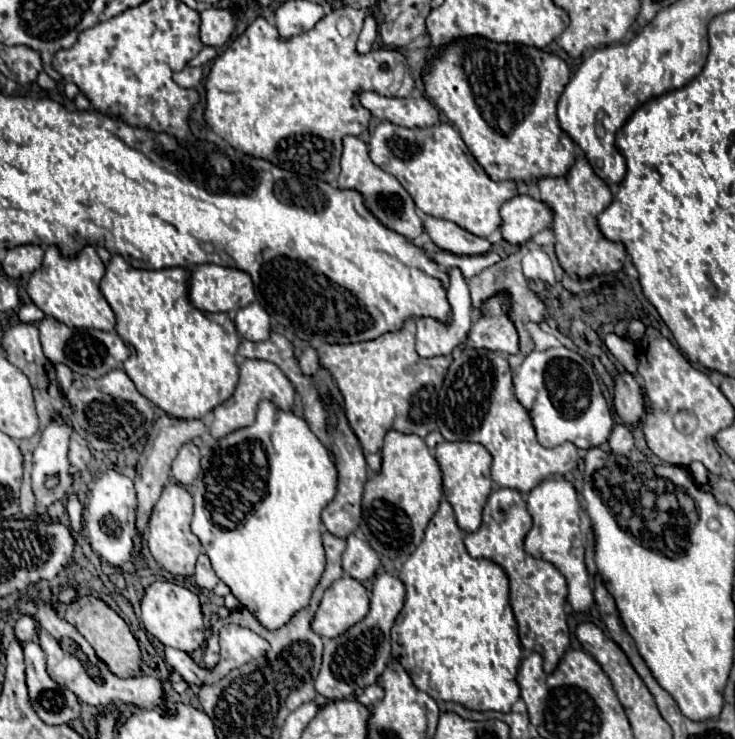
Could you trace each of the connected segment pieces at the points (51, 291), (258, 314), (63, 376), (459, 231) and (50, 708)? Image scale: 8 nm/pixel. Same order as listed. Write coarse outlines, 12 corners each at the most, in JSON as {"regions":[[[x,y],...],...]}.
{"regions":[[[48,247],[28,281],[50,317],[112,331],[94,247],[62,257]],[[258,303],[240,309],[234,323],[242,339],[264,341],[270,317]],[[56,365],[56,375],[62,393],[72,385],[72,369],[66,365]],[[424,217],[424,231],[454,255],[492,249],[452,221]],[[38,643],[24,645],[30,705],[44,723],[80,717],[76,695],[46,673]]]}

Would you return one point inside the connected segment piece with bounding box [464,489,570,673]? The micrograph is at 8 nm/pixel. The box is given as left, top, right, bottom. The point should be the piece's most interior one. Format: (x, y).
(537, 590)

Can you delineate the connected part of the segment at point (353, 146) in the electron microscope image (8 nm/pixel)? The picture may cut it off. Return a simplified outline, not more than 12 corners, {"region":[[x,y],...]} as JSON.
{"region":[[344,137],[338,187],[358,189],[388,229],[414,239],[422,219],[408,191]]}

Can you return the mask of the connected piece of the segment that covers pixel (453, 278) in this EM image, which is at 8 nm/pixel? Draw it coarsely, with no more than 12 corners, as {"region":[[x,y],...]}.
{"region":[[450,269],[452,323],[416,319],[416,353],[444,357],[470,335],[470,293]]}

